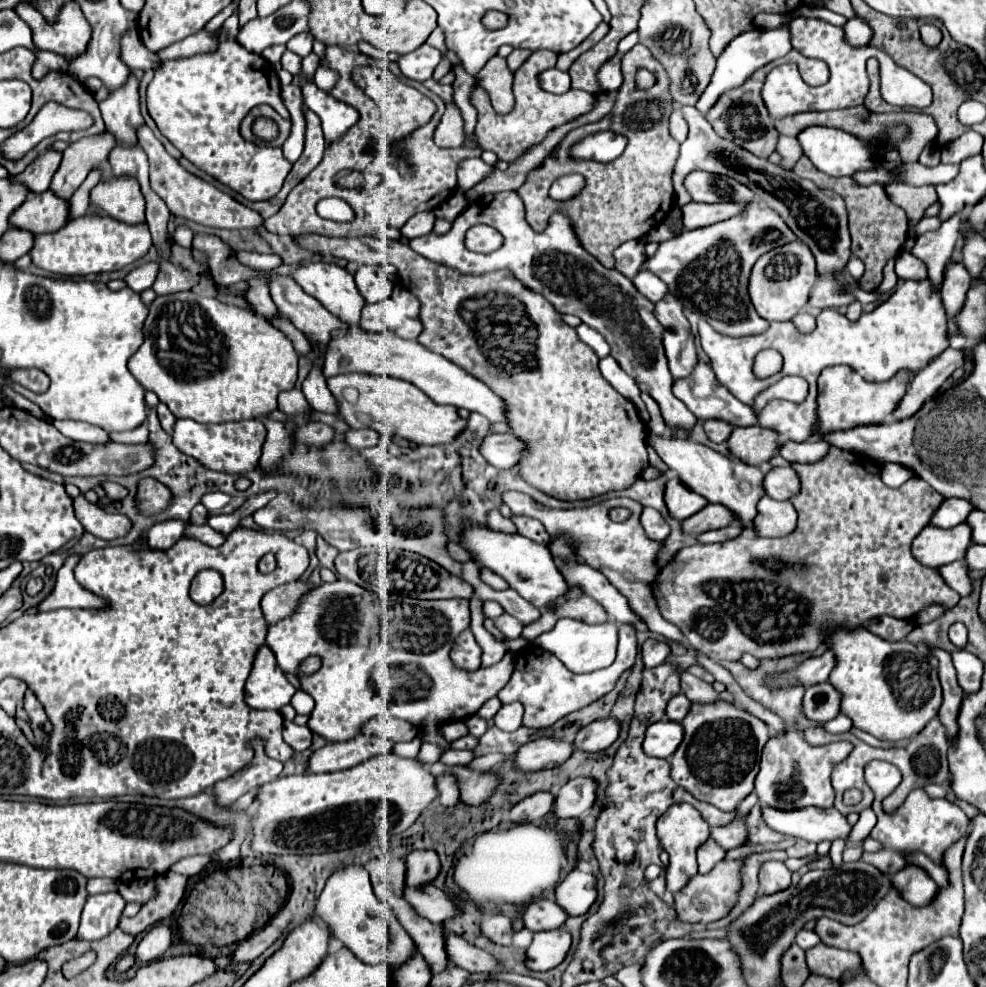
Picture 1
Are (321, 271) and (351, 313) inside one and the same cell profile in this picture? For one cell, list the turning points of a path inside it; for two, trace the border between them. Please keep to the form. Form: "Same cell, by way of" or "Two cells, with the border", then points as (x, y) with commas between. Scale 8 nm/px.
Same cell, by way of (320, 285), (337, 299)

